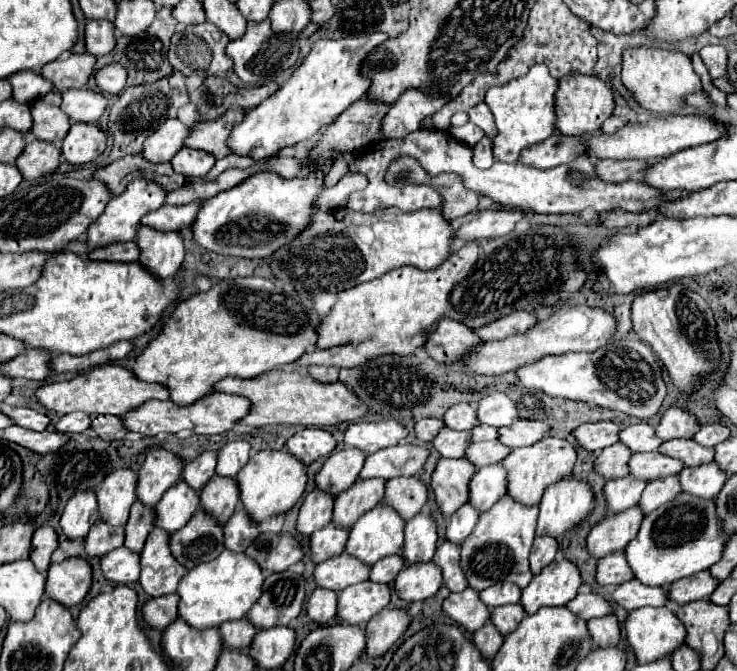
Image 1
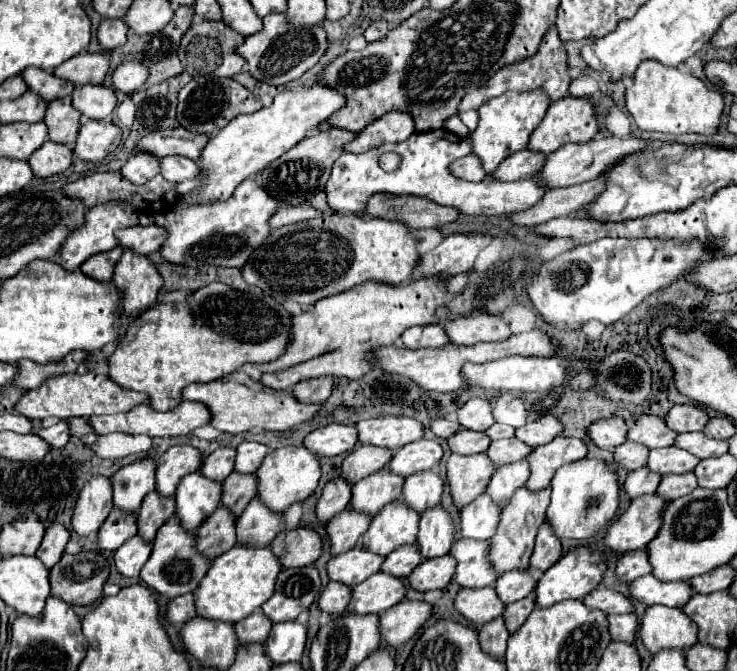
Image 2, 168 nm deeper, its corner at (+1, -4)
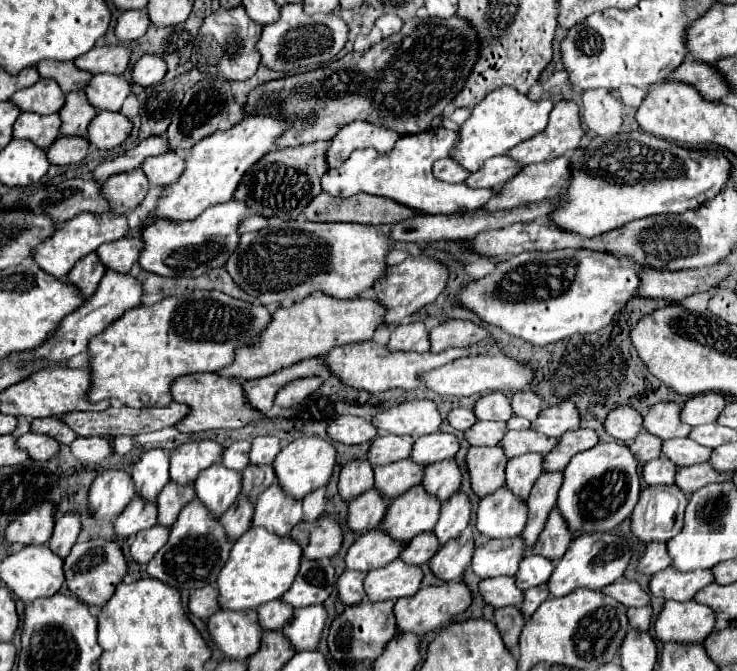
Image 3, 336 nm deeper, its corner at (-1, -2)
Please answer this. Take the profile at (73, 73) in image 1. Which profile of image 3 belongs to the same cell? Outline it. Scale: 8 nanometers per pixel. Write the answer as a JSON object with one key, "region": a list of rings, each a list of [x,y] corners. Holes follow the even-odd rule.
{"region":[[[123,44],[117,46],[103,46],[103,48],[93,48],[87,54],[79,56],[75,64],[81,70],[87,70],[91,74],[107,72],[107,74],[123,74],[129,66],[131,50]]]}

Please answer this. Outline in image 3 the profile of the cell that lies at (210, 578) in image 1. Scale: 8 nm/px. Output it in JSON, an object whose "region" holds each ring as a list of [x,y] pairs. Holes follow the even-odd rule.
{"region":[[[251,526],[241,538],[235,540],[231,558],[217,578],[219,604],[227,610],[249,610],[281,598],[291,588],[299,572],[301,554],[303,550],[293,538],[277,536],[259,526]]]}

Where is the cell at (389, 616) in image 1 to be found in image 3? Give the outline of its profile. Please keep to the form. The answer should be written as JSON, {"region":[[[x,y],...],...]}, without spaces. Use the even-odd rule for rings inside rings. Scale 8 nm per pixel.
{"region":[[[443,582],[441,586],[425,586],[421,588],[415,596],[407,596],[407,598],[399,598],[395,602],[395,618],[397,618],[397,628],[401,632],[415,632],[419,636],[431,632],[431,630],[439,630],[445,624],[449,624],[455,616],[463,614],[473,600],[473,590],[463,582]]]}

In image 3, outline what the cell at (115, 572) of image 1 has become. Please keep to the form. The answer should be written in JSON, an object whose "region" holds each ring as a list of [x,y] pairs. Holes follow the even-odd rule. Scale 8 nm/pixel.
{"region":[[[153,526],[147,530],[141,530],[133,542],[131,542],[131,556],[139,562],[139,564],[147,564],[159,548],[163,548],[169,540],[169,528],[165,526]]]}

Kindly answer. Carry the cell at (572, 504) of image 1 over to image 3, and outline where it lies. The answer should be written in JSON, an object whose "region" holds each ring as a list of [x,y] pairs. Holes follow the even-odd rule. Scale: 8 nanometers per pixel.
{"region":[[[599,442],[591,450],[579,452],[575,458],[571,458],[563,476],[565,480],[559,490],[557,508],[573,534],[589,534],[597,530],[611,532],[631,516],[639,500],[639,462],[631,450],[619,442]]]}

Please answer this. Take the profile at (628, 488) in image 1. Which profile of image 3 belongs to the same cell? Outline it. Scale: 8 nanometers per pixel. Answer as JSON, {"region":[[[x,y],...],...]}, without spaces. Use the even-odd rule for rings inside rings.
{"region":[[[659,456],[643,466],[643,480],[647,484],[673,484],[677,466],[667,458]]]}

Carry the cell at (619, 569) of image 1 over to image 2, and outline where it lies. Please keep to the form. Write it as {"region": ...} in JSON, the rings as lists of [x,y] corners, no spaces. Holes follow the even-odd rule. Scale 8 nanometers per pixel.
{"region":[[[633,550],[633,552],[627,552],[623,554],[617,564],[615,564],[615,574],[621,582],[629,584],[633,580],[637,580],[639,576],[645,576],[651,572],[649,564],[647,564],[647,556],[645,556],[645,550]]]}

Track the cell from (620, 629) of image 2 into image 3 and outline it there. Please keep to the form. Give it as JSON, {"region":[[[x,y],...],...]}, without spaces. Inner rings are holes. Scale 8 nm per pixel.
{"region":[[[653,606],[629,608],[629,626],[637,630],[649,630],[651,616],[653,616]]]}

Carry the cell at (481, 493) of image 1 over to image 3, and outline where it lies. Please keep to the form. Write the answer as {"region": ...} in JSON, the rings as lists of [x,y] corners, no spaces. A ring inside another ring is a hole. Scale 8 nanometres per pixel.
{"region":[[[523,454],[507,462],[507,488],[527,500],[535,480],[543,472],[543,454]]]}

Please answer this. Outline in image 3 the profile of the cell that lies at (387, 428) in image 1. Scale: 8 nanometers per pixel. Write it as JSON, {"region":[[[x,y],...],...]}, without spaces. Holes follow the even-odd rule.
{"region":[[[413,400],[401,402],[373,418],[373,424],[379,430],[387,430],[391,434],[409,434],[413,438],[437,432],[443,418],[433,400]]]}

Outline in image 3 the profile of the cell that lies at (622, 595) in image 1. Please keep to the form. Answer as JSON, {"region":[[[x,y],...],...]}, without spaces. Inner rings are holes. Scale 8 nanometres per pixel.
{"region":[[[673,566],[659,570],[653,574],[649,588],[653,596],[665,598],[665,600],[691,600],[701,588],[711,584],[715,580],[711,570],[691,570],[691,572],[679,572]]]}

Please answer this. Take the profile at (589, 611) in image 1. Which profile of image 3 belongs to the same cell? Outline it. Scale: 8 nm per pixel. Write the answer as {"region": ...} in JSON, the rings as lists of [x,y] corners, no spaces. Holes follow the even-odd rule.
{"region":[[[619,580],[613,582],[611,586],[603,588],[605,594],[611,594],[613,598],[619,598],[619,602],[625,602],[627,608],[633,606],[647,606],[651,602],[649,592],[645,592],[637,582],[633,580]]]}

